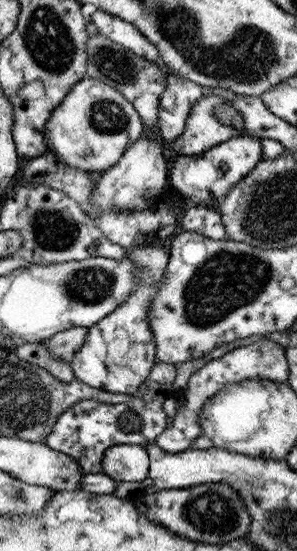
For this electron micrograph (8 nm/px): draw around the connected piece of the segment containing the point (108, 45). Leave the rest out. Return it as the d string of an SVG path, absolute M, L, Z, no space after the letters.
M90 19L90 24L88 24L88 35L86 38L86 47L85 47L85 52L86 52L86 58L87 58L87 62L86 62L86 67L85 67L85 75L89 78L104 82L104 84L108 85L108 87L113 88L116 92L119 92L124 99L126 99L126 101L130 102L130 104L132 104L134 106L134 111L136 111L136 113L138 113L138 117L140 117L140 122L141 124L143 124L143 134L151 134L151 133L156 133L158 134L158 128L159 126L157 125L158 122L158 116L156 114L157 109L158 109L158 100L161 97L162 94L162 90L166 87L166 76L168 73L166 72L162 72L162 70L160 70L160 68L158 68L158 66L155 66L155 64L153 63L153 61L148 61L145 59L142 59L134 54L132 54L132 52L126 50L126 48L120 46L120 44L116 44L116 43L112 43L109 39L104 38L104 36L102 36L99 32L97 32L97 30L95 30L95 26L93 26L93 24L91 24L91 19Z

